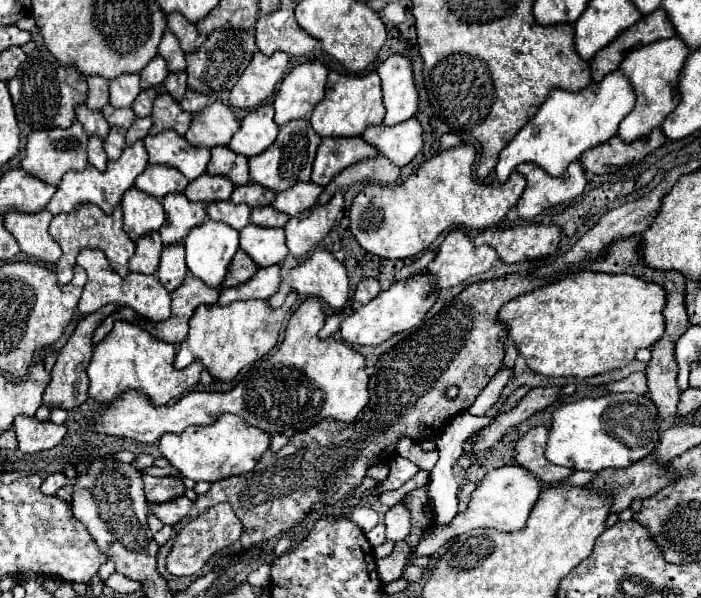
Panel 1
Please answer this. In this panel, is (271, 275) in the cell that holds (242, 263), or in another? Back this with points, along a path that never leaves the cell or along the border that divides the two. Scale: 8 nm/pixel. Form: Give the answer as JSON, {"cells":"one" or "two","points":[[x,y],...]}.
{"cells":"two","points":[[222,288],[237,287],[237,285],[247,283],[257,273],[258,268]]}

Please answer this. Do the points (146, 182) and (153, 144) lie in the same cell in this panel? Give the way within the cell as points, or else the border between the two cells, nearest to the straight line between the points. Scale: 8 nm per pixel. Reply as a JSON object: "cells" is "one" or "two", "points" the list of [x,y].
{"cells":"two","points":[[148,164],[166,165],[167,167],[177,169],[177,171],[180,171],[190,182]]}

